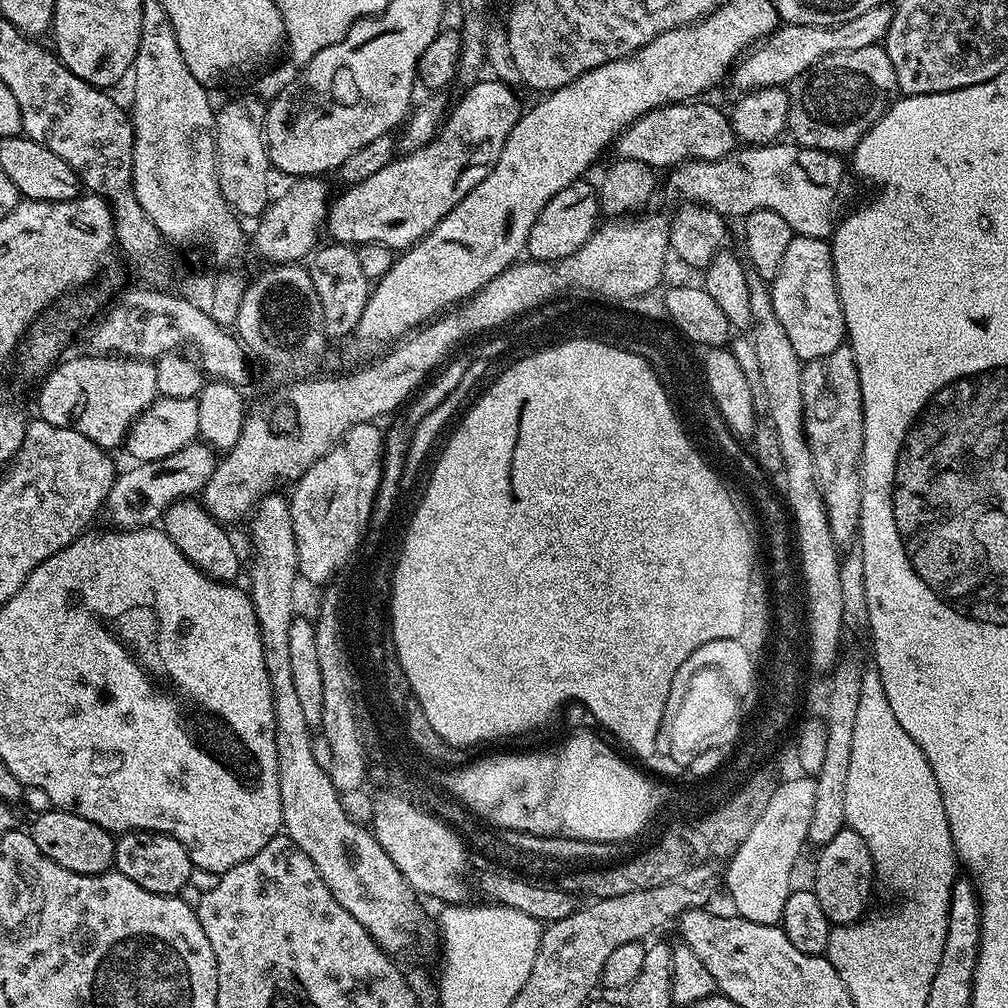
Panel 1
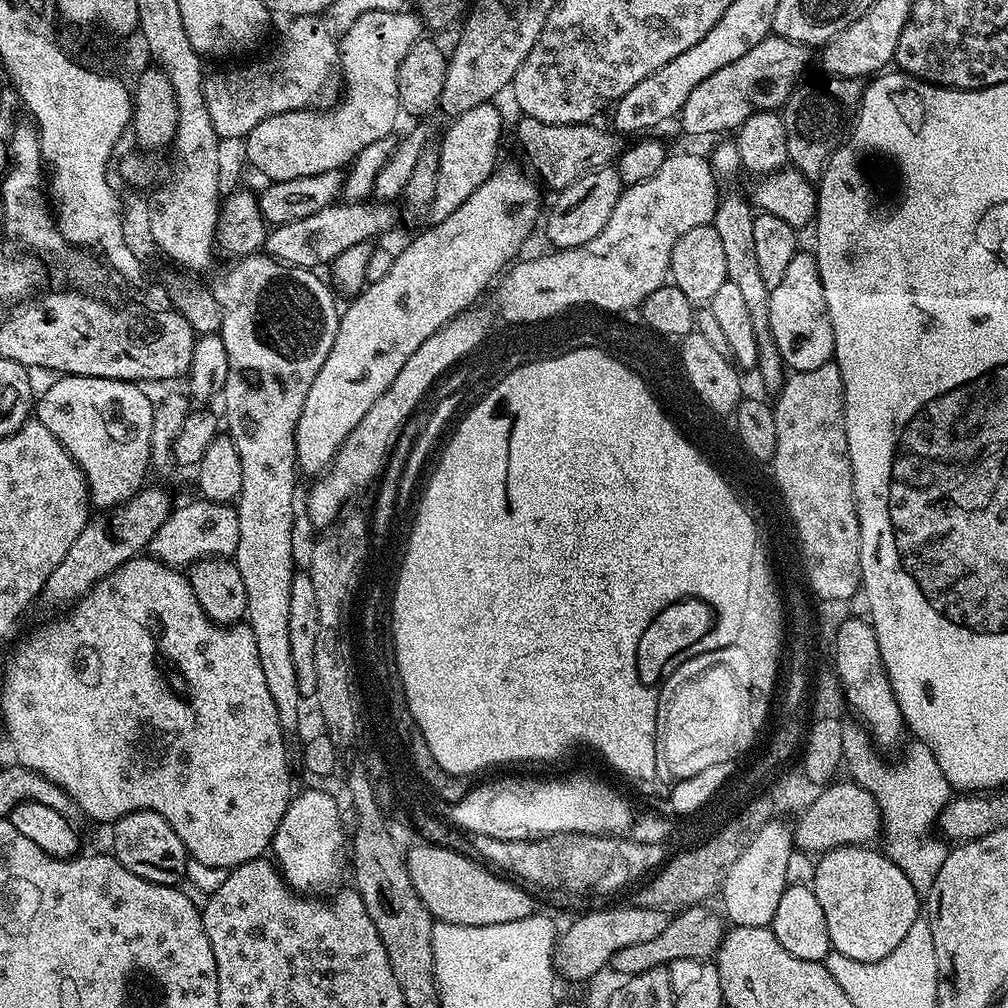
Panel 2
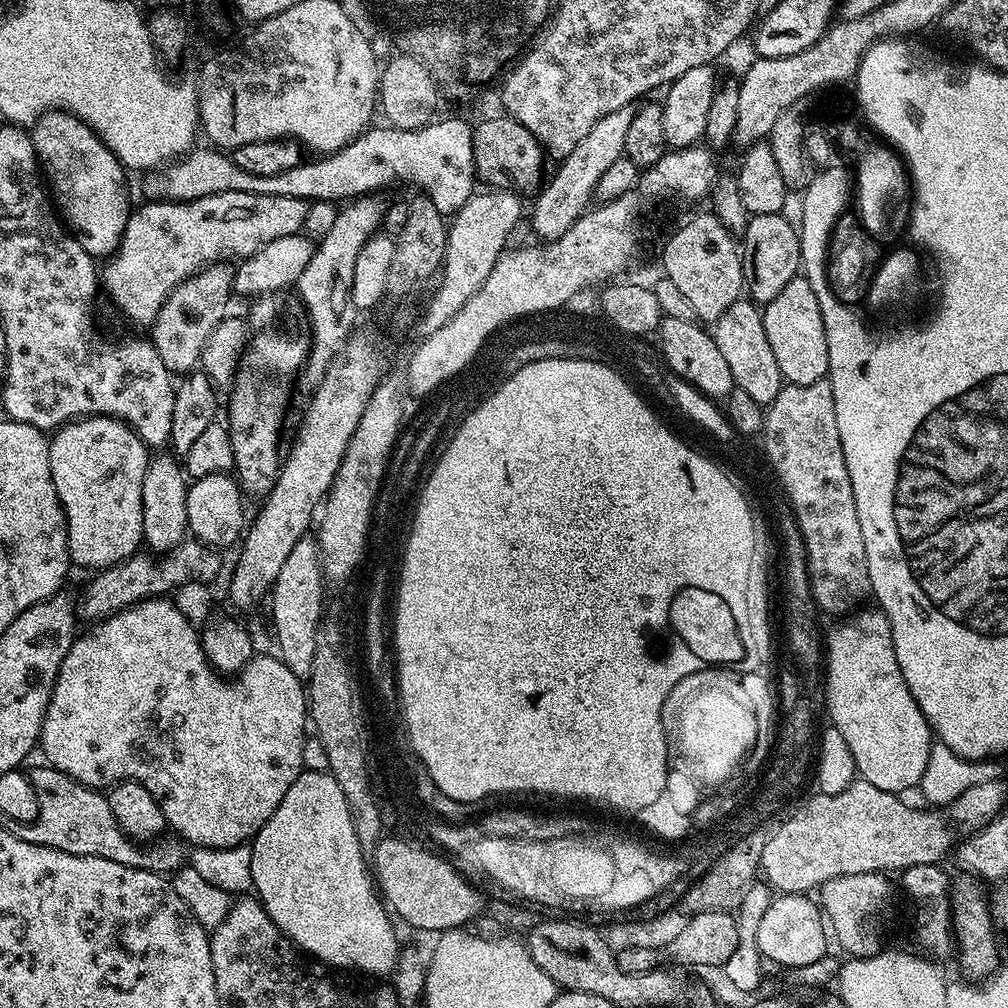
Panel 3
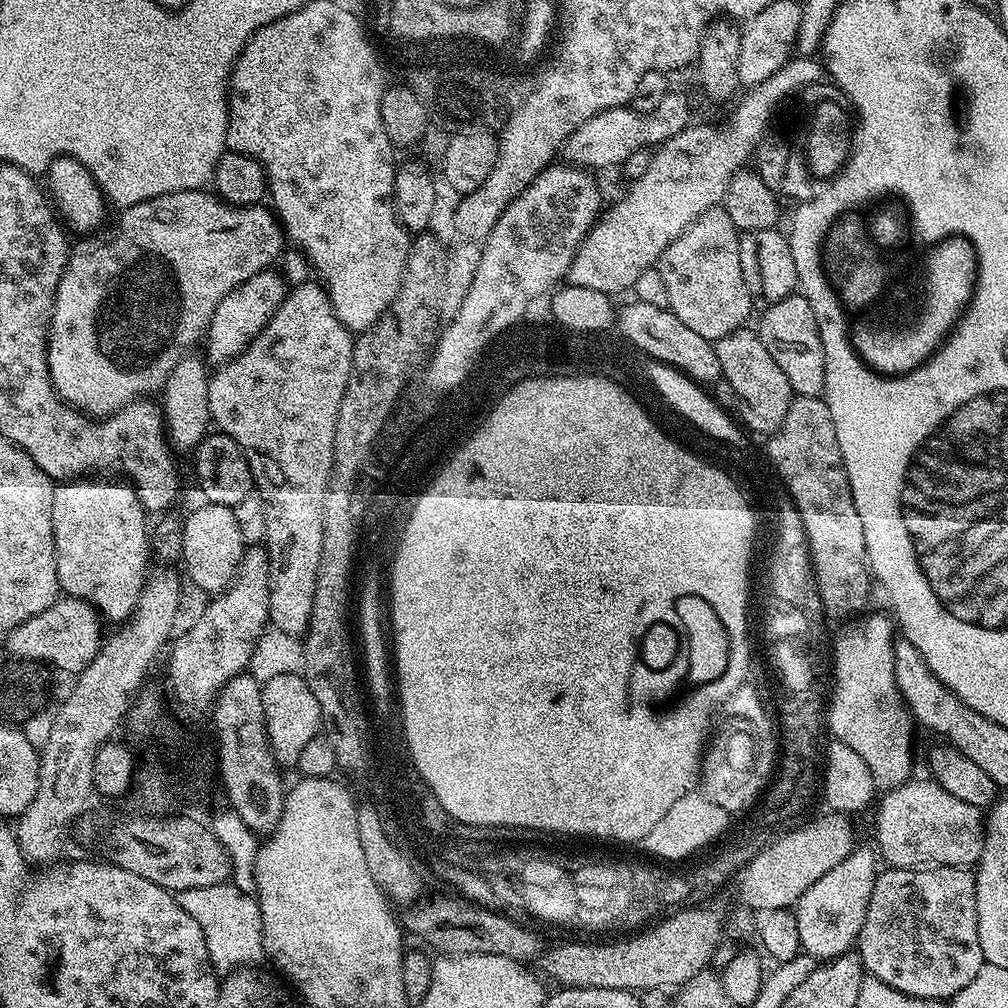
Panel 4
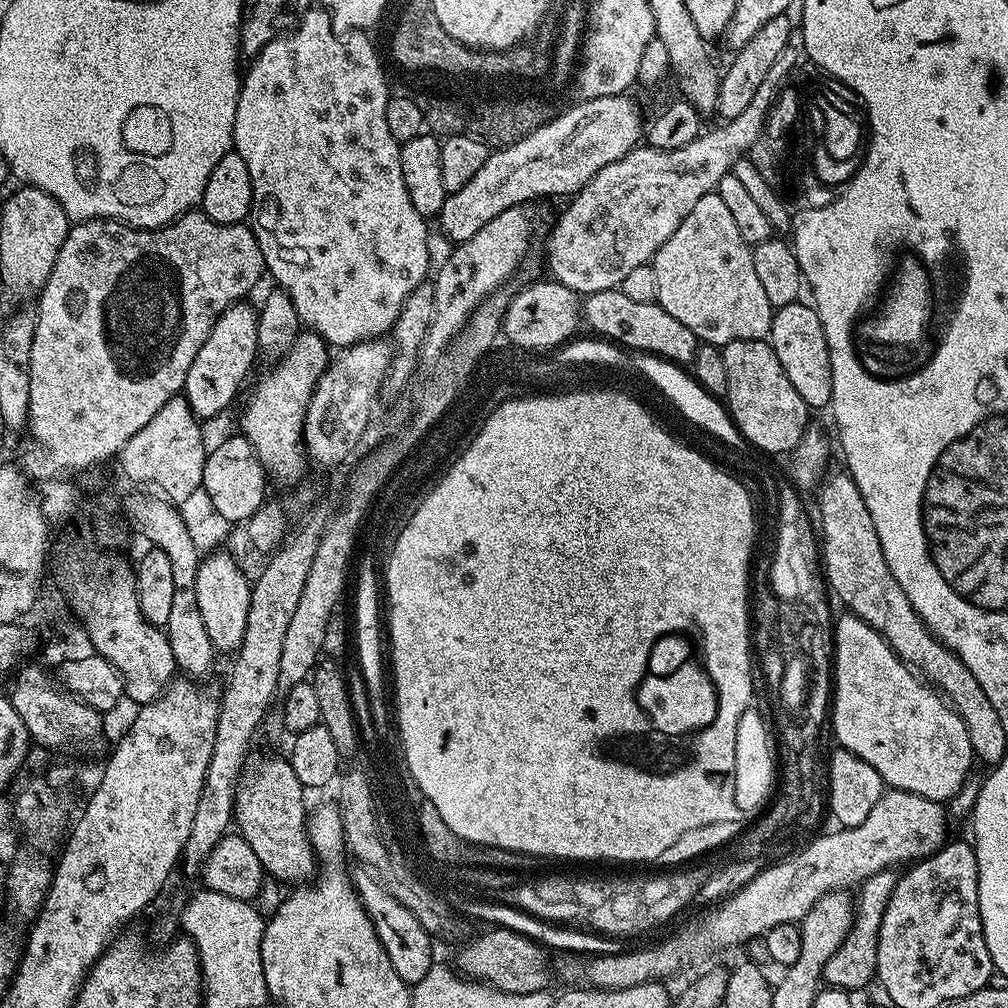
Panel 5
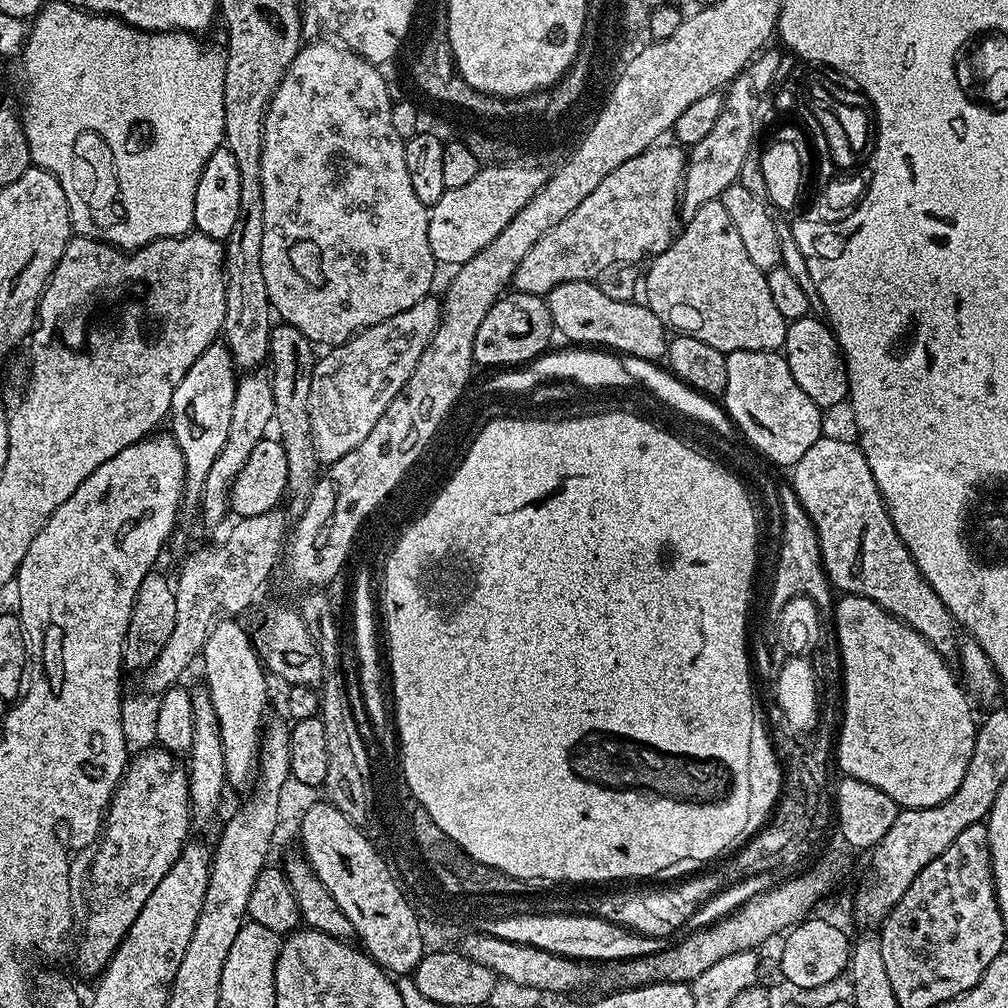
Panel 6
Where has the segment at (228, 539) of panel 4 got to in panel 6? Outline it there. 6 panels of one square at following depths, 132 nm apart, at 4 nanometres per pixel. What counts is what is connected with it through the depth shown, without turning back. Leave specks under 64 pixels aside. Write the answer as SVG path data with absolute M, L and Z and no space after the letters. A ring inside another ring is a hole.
M221 618L210 630L202 653L203 683L214 702L214 712L218 714L227 783L231 787L233 784L236 788L247 789L253 783L260 759L260 738L266 724L264 711L267 713L270 708L270 680L249 629L247 632L237 620Z

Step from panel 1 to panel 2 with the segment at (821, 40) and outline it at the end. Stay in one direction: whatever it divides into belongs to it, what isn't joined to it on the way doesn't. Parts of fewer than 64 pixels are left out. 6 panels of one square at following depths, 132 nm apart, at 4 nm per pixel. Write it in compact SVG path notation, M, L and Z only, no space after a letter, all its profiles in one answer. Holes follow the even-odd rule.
M769 34L754 50L742 54L738 62L730 62L730 66L722 66L722 70L714 70L710 78L698 82L694 90L690 90L690 98L682 106L678 117L678 124L681 124L692 136L712 136L715 132L728 134L740 128L746 118L755 112L770 112L779 109L788 101L788 95L792 93L794 85L801 79L804 67L808 64L809 45L790 42L790 38L782 38L775 34Z

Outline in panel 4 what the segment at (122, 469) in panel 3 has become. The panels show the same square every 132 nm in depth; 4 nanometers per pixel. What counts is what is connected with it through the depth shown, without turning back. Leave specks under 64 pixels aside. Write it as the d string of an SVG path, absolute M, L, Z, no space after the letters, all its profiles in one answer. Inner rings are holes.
M73 478L67 482L57 483L54 487L54 510L52 511L52 533L54 534L54 550L56 551L56 573L58 574L58 582L60 583L61 593L65 596L73 596L79 600L85 600L87 604L92 604L100 613L105 621L116 620L115 622L123 622L134 610L134 606L138 602L138 594L142 594L142 586L150 572L150 524L146 519L144 507L140 505L140 499L136 497L136 489L127 482L121 484L99 484L96 478Z

